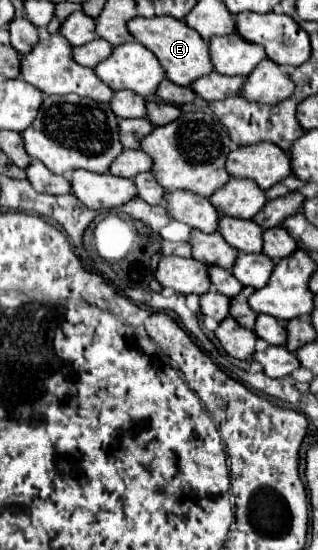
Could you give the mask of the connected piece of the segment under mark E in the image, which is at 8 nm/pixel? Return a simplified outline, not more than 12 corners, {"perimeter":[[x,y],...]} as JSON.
{"perimeter":[[134,16],[128,32],[174,84],[212,72],[208,44],[172,16]]}

